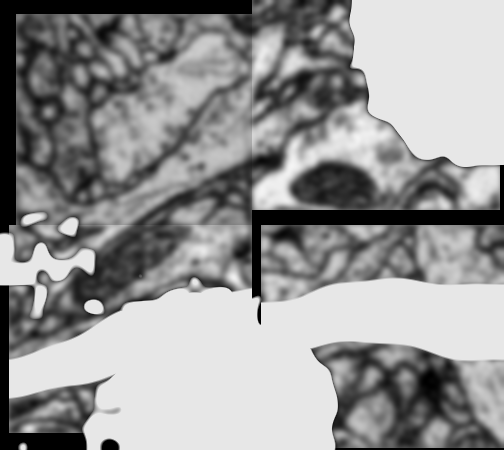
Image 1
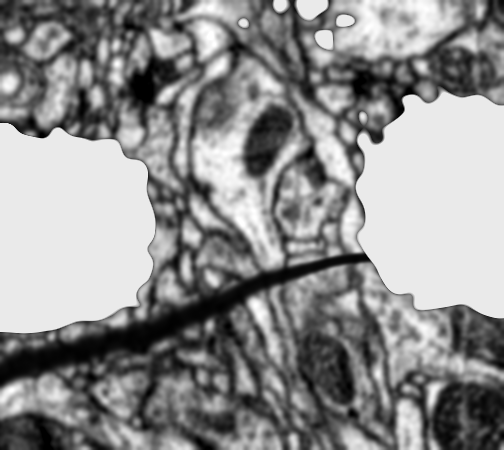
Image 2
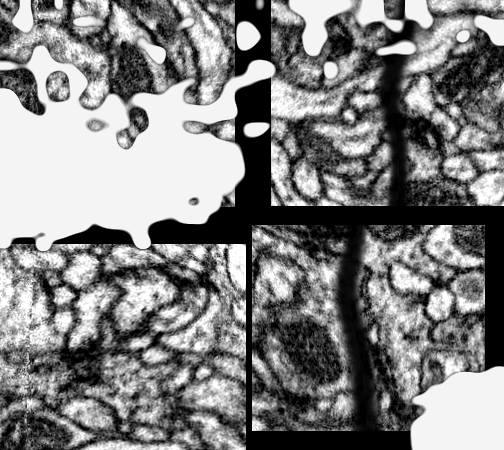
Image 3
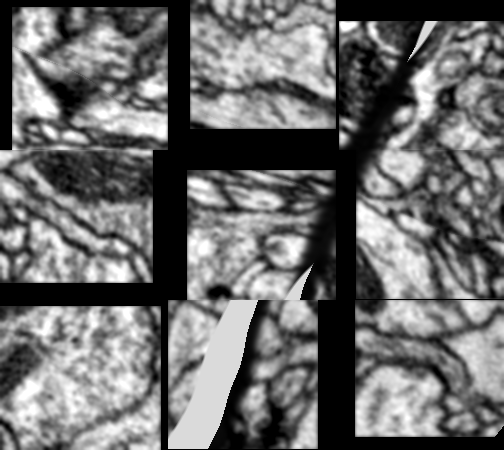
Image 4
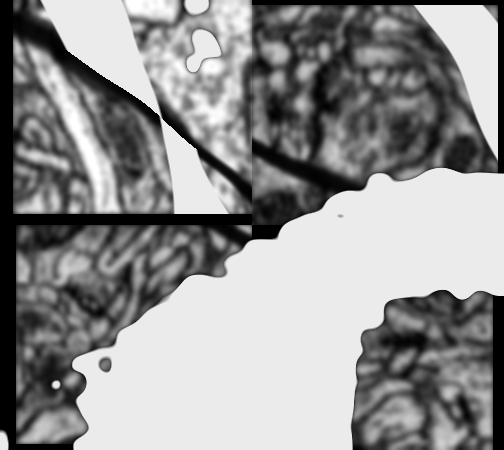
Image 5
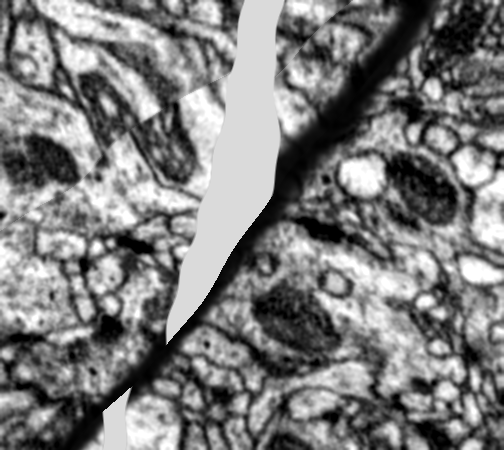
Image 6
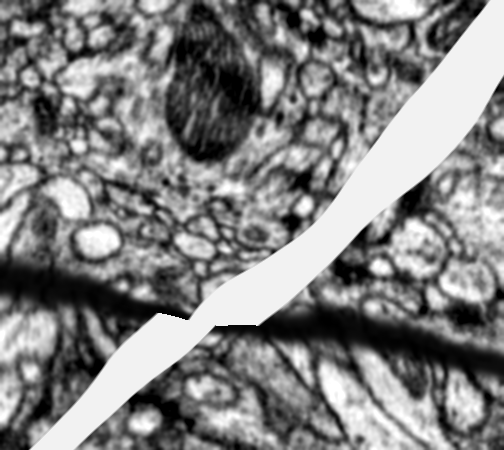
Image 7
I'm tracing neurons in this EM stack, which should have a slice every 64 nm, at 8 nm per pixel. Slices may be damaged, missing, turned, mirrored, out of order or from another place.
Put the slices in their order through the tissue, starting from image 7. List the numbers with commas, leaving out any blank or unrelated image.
7, 6, 3, 5, 2, 4, 1

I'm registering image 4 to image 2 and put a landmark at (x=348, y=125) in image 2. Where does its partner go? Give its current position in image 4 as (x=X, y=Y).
(x=260, y=381)

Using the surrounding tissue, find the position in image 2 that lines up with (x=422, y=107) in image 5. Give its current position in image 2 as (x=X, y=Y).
(x=235, y=85)

